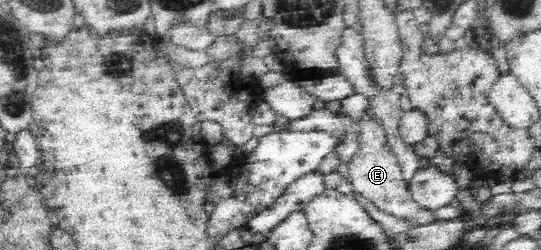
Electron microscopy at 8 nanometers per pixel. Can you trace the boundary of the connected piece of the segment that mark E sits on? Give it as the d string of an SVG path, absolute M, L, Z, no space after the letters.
M371 108L366 110L366 116L369 118L358 128L359 148L348 162L350 163L350 176L352 176L355 193L375 204L378 210L407 222L411 228L434 224L437 220L434 211L428 211L414 201L397 158L385 143L384 131L372 116Z

